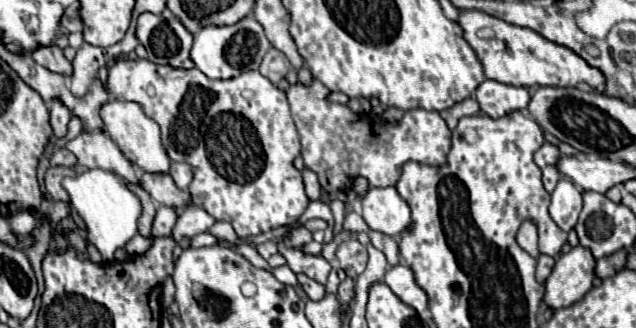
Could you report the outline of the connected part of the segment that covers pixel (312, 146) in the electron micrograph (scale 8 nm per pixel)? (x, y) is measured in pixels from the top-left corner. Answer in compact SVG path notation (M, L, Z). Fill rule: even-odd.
M313 79L311 85L295 83L287 91L291 115L301 135L301 157L305 167L319 177L321 201L329 203L331 195L345 191L357 177L365 177L371 187L393 187L401 177L405 161L417 161L431 167L441 167L447 161L451 147L451 131L437 111L411 109L399 123L385 123L361 117L347 105L329 101L331 91Z

